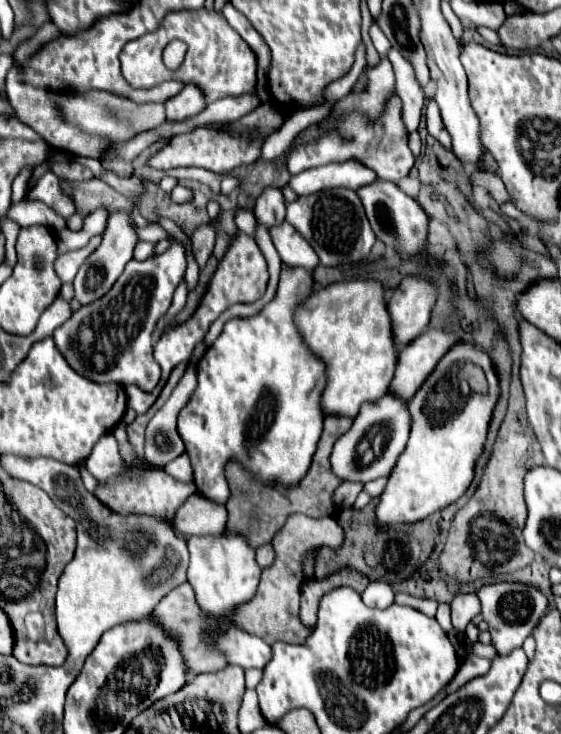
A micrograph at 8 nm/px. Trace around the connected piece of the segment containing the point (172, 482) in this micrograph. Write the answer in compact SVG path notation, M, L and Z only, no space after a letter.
M124 422L118 423L118 427L114 429L114 435L118 439L120 445L120 453L126 461L126 465L130 467L128 477L122 477L118 481L110 481L110 483L98 483L98 491L96 497L108 505L110 509L118 511L118 513L134 513L134 515L150 515L150 517L158 517L160 521L164 521L166 525L170 525L170 521L174 519L174 513L180 509L180 505L192 495L196 493L196 485L194 483L182 483L176 481L174 477L166 475L164 471L148 471L146 465L136 467L136 457L132 447L126 441L126 425Z

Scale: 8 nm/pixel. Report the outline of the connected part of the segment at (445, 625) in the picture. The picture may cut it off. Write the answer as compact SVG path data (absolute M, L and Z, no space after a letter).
M440 603L440 605L438 605L436 621L442 625L442 629L444 629L446 633L452 631L452 623L450 623L450 605L446 605L446 603Z

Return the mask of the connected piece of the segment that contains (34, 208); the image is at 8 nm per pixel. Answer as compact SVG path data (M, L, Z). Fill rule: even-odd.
M22 199L18 205L14 205L8 211L8 217L18 221L20 227L30 227L30 225L48 225L54 227L56 231L66 227L66 221L56 217L56 213L42 201L30 201Z

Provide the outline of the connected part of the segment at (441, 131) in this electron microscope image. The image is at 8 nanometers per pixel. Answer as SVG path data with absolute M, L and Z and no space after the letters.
M430 101L426 107L426 129L434 139L438 139L446 149L450 149L450 135L446 133L446 125L444 125L440 109L434 101Z

